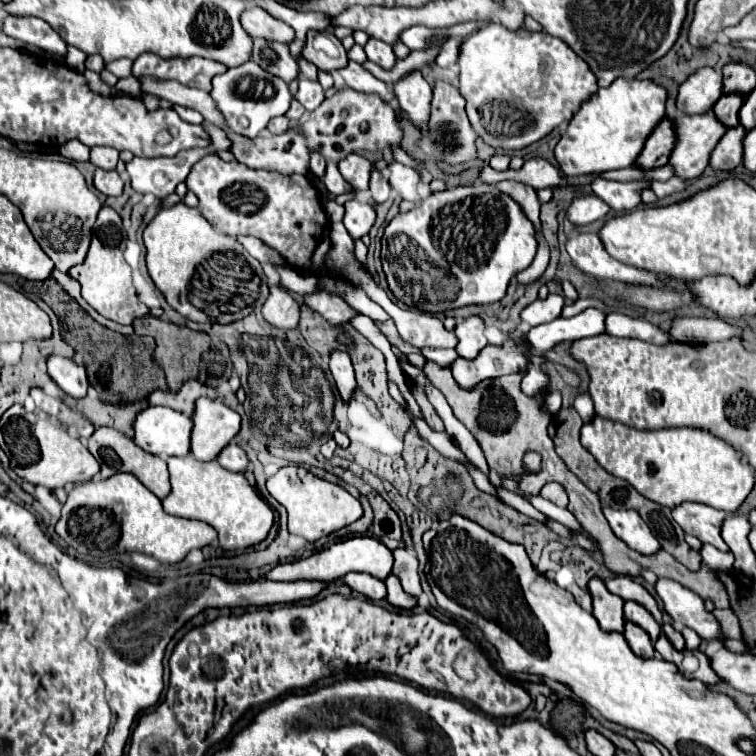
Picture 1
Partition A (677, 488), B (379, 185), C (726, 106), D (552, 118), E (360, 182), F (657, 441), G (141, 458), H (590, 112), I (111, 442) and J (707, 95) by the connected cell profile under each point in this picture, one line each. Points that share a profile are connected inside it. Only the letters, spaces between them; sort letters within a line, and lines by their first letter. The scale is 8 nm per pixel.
A F
B
C
D
E
G I
H
J

